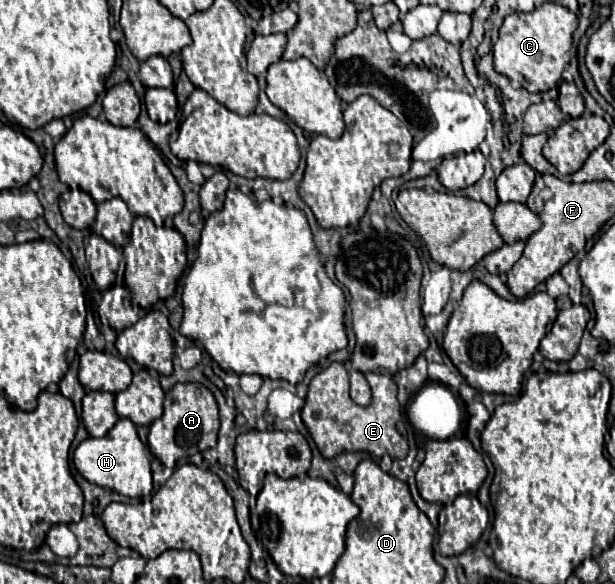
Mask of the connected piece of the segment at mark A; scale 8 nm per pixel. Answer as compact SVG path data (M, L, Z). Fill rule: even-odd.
M187 382L187 384L175 384L167 396L165 396L165 412L161 418L157 418L149 427L149 448L153 450L153 456L159 458L165 466L175 468L175 464L181 458L193 456L197 452L203 452L207 448L213 448L217 444L217 432L219 432L219 410L215 396L211 394L209 388L197 382Z

